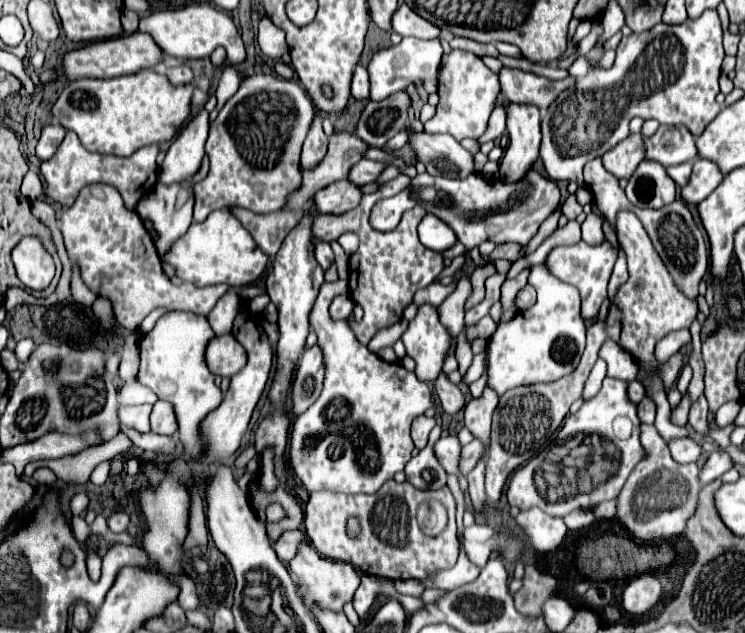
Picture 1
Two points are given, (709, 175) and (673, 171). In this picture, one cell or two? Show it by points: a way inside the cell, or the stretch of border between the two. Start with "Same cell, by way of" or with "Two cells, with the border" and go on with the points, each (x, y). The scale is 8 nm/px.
Two cells, with the border (682, 187), (685, 187), (686, 183), (689, 183), (689, 180), (691, 179), (693, 173), (692, 161)

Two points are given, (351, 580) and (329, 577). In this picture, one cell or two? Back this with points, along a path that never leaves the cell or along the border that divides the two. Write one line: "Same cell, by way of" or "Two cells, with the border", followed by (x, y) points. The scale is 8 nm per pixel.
Same cell, by way of (340, 579)

